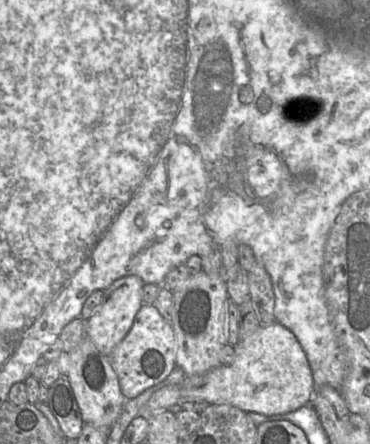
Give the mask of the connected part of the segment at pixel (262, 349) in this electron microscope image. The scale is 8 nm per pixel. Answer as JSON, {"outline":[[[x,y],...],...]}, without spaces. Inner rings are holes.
{"outline":[[[275,321],[260,327],[235,346],[234,360],[202,375],[186,376],[180,385],[165,386],[141,408],[139,416],[148,420],[152,411],[166,411],[184,402],[228,404],[245,413],[283,415],[311,405],[315,394],[312,371],[296,336]]]}

